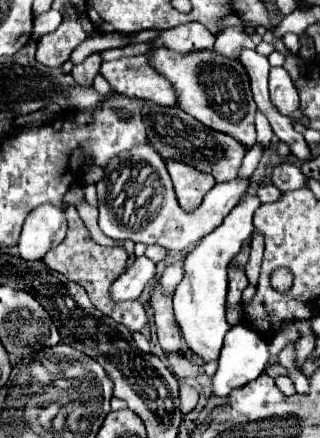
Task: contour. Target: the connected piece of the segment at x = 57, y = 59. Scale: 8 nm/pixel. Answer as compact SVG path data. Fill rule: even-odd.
M63 21L57 31L45 35L37 43L35 59L45 67L61 67L69 61L73 49L87 39L87 33L77 21Z

